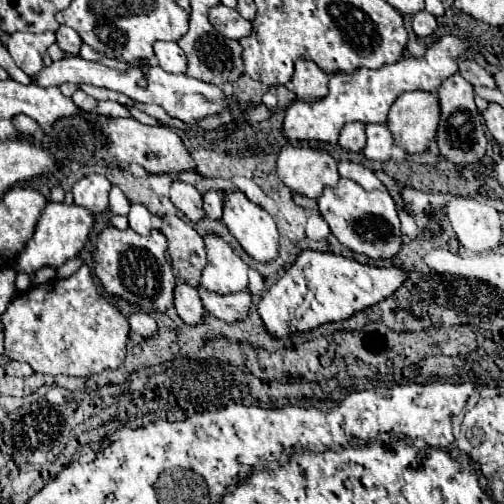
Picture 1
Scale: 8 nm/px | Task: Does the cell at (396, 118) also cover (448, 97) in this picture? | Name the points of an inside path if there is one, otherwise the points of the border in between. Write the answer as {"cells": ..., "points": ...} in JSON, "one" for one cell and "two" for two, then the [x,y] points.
{"cells":"two","points":[[432,147],[433,142],[436,139],[437,129],[440,121],[439,102],[435,94]]}

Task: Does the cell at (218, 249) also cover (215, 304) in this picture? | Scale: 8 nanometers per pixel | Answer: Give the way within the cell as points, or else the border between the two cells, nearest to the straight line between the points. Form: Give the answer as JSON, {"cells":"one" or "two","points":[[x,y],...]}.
{"cells":"two","points":[[200,286],[203,287],[203,289],[206,289],[207,291],[217,293],[217,295],[230,295],[233,293],[240,293],[241,291],[248,289]]}

